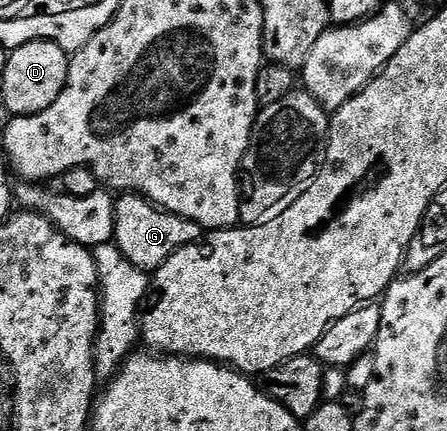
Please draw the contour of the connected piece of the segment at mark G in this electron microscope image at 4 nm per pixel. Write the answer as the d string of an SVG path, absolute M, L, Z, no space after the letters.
M122 193L114 200L114 246L136 265L136 269L153 273L180 249L199 242L203 238L204 229L196 221L173 215L161 207L145 199L142 195Z

